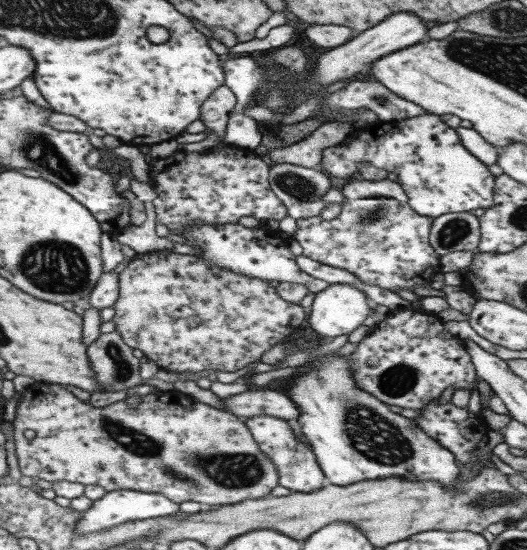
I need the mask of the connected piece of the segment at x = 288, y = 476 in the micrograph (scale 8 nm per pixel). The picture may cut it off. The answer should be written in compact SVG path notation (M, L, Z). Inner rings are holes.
M255 415L247 418L245 424L261 451L275 462L277 472L279 472L279 485L287 487L291 492L313 493L330 484L312 448L301 444L296 439L294 423L279 419L279 417L271 417L271 415Z

